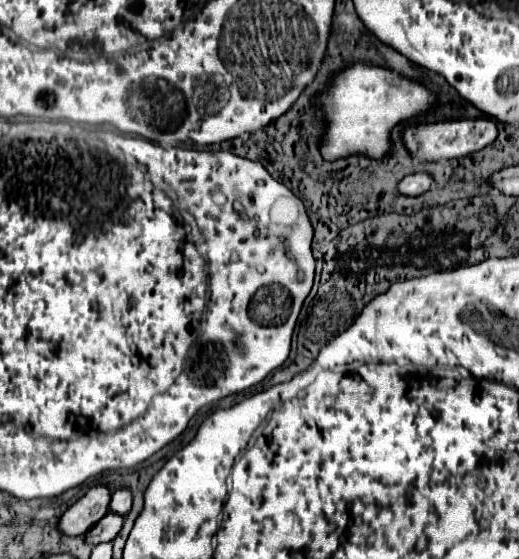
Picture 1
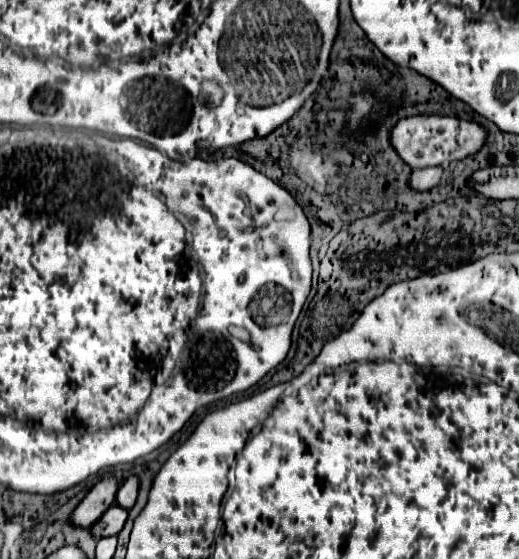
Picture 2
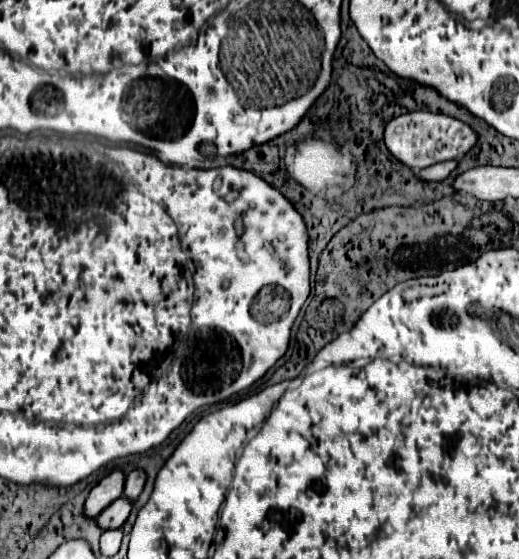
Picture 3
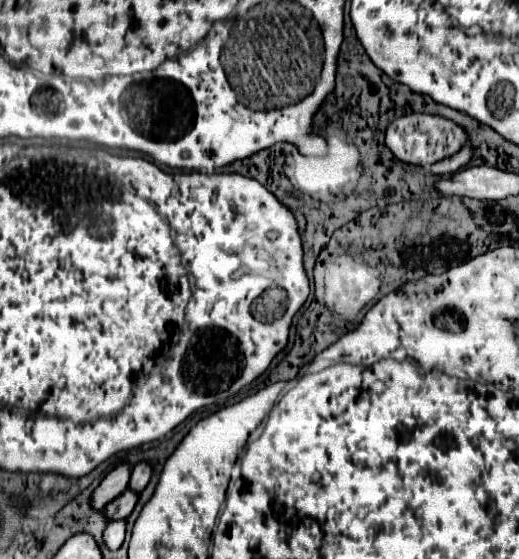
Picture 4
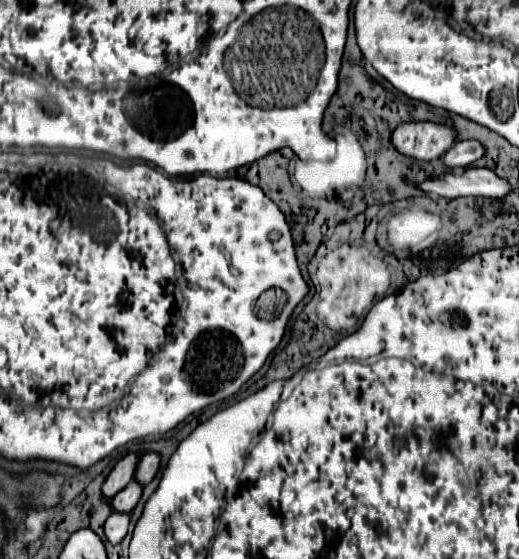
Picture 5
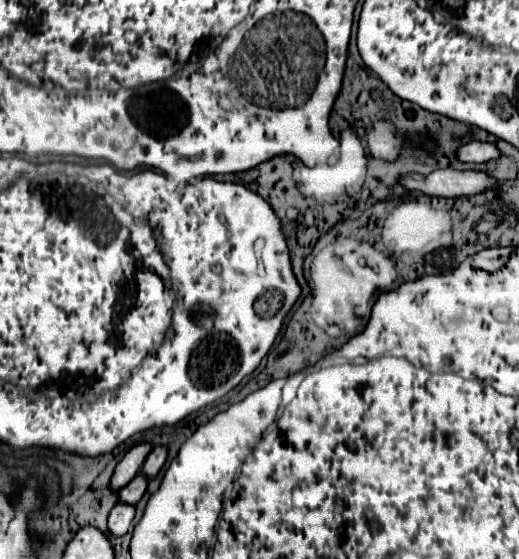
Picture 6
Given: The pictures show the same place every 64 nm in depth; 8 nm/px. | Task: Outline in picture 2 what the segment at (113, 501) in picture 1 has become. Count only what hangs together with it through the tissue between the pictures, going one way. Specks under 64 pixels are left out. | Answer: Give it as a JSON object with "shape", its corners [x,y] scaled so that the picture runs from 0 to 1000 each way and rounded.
{"shape":[[[254,852],[231,869],[231,877],[224,884],[224,905],[250,912],[254,902],[262,898],[262,887],[266,887],[266,859]]]}

